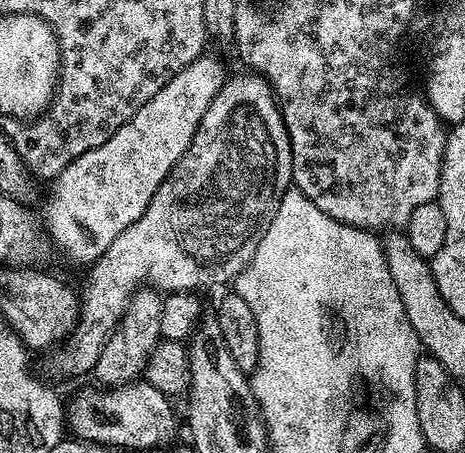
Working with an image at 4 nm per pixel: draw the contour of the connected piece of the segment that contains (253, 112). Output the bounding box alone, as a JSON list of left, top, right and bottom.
[54,72,292,377]

